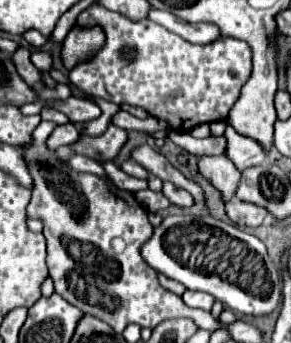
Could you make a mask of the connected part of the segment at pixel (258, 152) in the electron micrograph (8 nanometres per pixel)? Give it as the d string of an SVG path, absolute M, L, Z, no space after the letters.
M230 122L226 124L226 140L228 140L228 148L226 154L230 156L230 160L234 160L238 170L262 164L266 160L266 150L256 142L250 140L248 136L238 136L238 132L234 132L234 128L230 128Z

